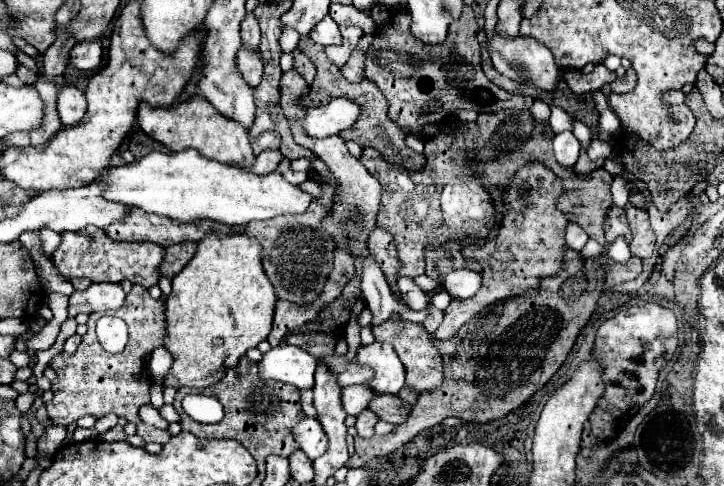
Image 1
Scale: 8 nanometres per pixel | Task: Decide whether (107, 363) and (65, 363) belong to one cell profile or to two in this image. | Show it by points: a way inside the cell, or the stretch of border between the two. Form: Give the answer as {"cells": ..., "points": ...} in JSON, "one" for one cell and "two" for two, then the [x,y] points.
{"cells":"one","points":[[86,360]]}

